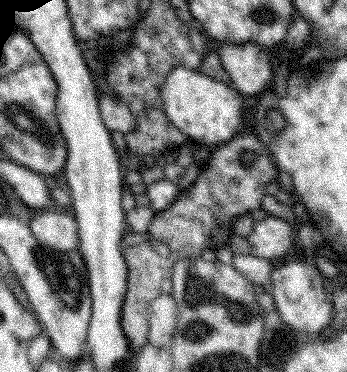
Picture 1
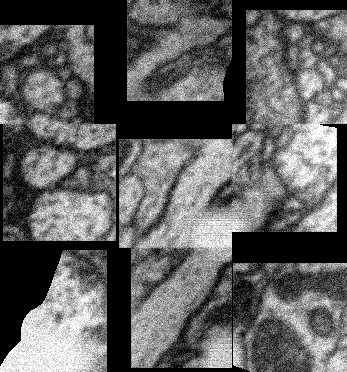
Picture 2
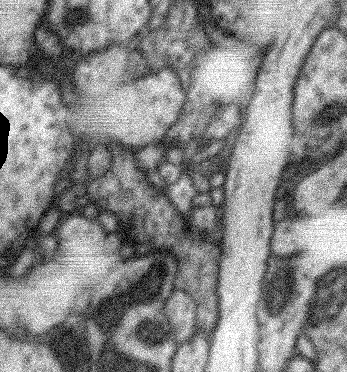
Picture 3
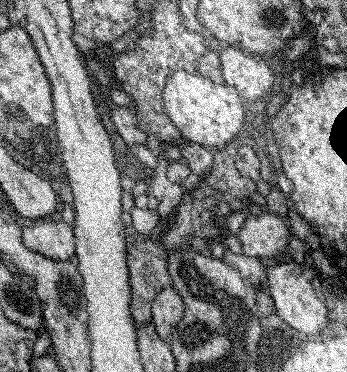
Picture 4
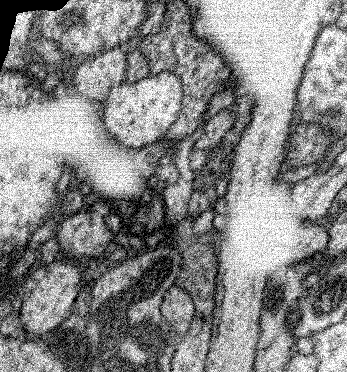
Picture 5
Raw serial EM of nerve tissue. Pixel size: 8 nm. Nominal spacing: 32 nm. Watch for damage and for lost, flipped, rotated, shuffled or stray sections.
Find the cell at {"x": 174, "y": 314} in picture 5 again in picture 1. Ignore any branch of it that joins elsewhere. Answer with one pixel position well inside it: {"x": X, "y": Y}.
{"x": 164, "y": 315}

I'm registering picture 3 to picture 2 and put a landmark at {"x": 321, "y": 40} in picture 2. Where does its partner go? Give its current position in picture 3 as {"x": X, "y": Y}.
{"x": 175, "y": 150}

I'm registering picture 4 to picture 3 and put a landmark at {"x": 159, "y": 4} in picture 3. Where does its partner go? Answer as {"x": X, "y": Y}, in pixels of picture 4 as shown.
{"x": 187, "y": 4}

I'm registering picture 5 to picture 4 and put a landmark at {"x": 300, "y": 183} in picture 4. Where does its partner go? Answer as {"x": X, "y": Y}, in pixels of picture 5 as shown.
{"x": 46, "y": 183}

